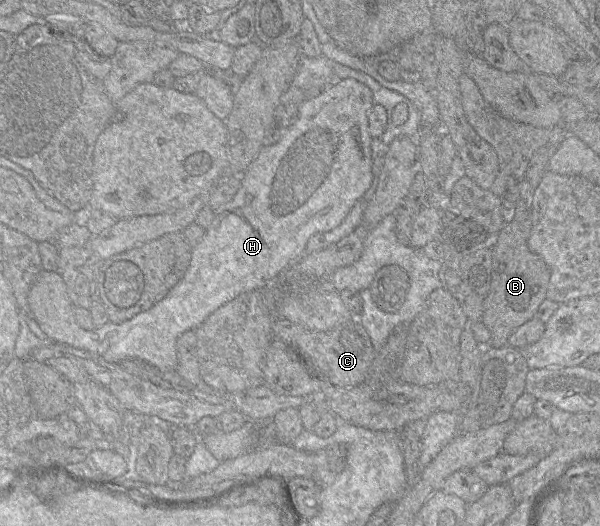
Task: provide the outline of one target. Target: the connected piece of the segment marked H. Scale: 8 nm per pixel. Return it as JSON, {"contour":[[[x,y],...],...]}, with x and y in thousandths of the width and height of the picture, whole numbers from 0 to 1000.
{"contour":[[[577,148],[560,152],[555,162],[543,167],[532,183],[510,188],[505,192],[497,207],[497,224],[488,238],[477,245],[468,264],[450,278],[438,278],[418,308],[407,329],[400,333],[402,356],[385,382],[372,390],[360,401],[358,413],[335,460],[322,471],[320,490],[310,521],[303,532],[282,555],[282,559],[263,574],[250,589],[227,599],[215,610],[203,616],[190,616],[180,612],[168,624],[158,624],[153,629],[137,625],[127,612],[123,601],[123,582],[120,580],[112,546],[105,529],[95,519],[78,513],[70,513],[53,540],[47,559],[47,582],[50,601],[62,612],[67,625],[77,635],[80,644],[97,656],[112,656],[127,663],[133,663],[150,671],[152,675],[170,683],[183,692],[200,692],[213,683],[228,683],[260,698],[267,705],[293,705],[295,698],[295,646],[297,641],[315,627],[330,624],[353,595],[365,587],[373,578],[387,572],[398,561],[422,553],[438,551],[445,542],[457,536],[478,508],[488,498],[495,496],[510,481],[510,466],[515,452],[528,443],[543,443],[565,430],[577,414],[592,386],[603,378],[608,365],[617,357],[622,342],[622,304],[620,304],[620,268],[613,243],[615,213],[625,200],[622,177],[618,169],[605,158],[587,150]]]}

